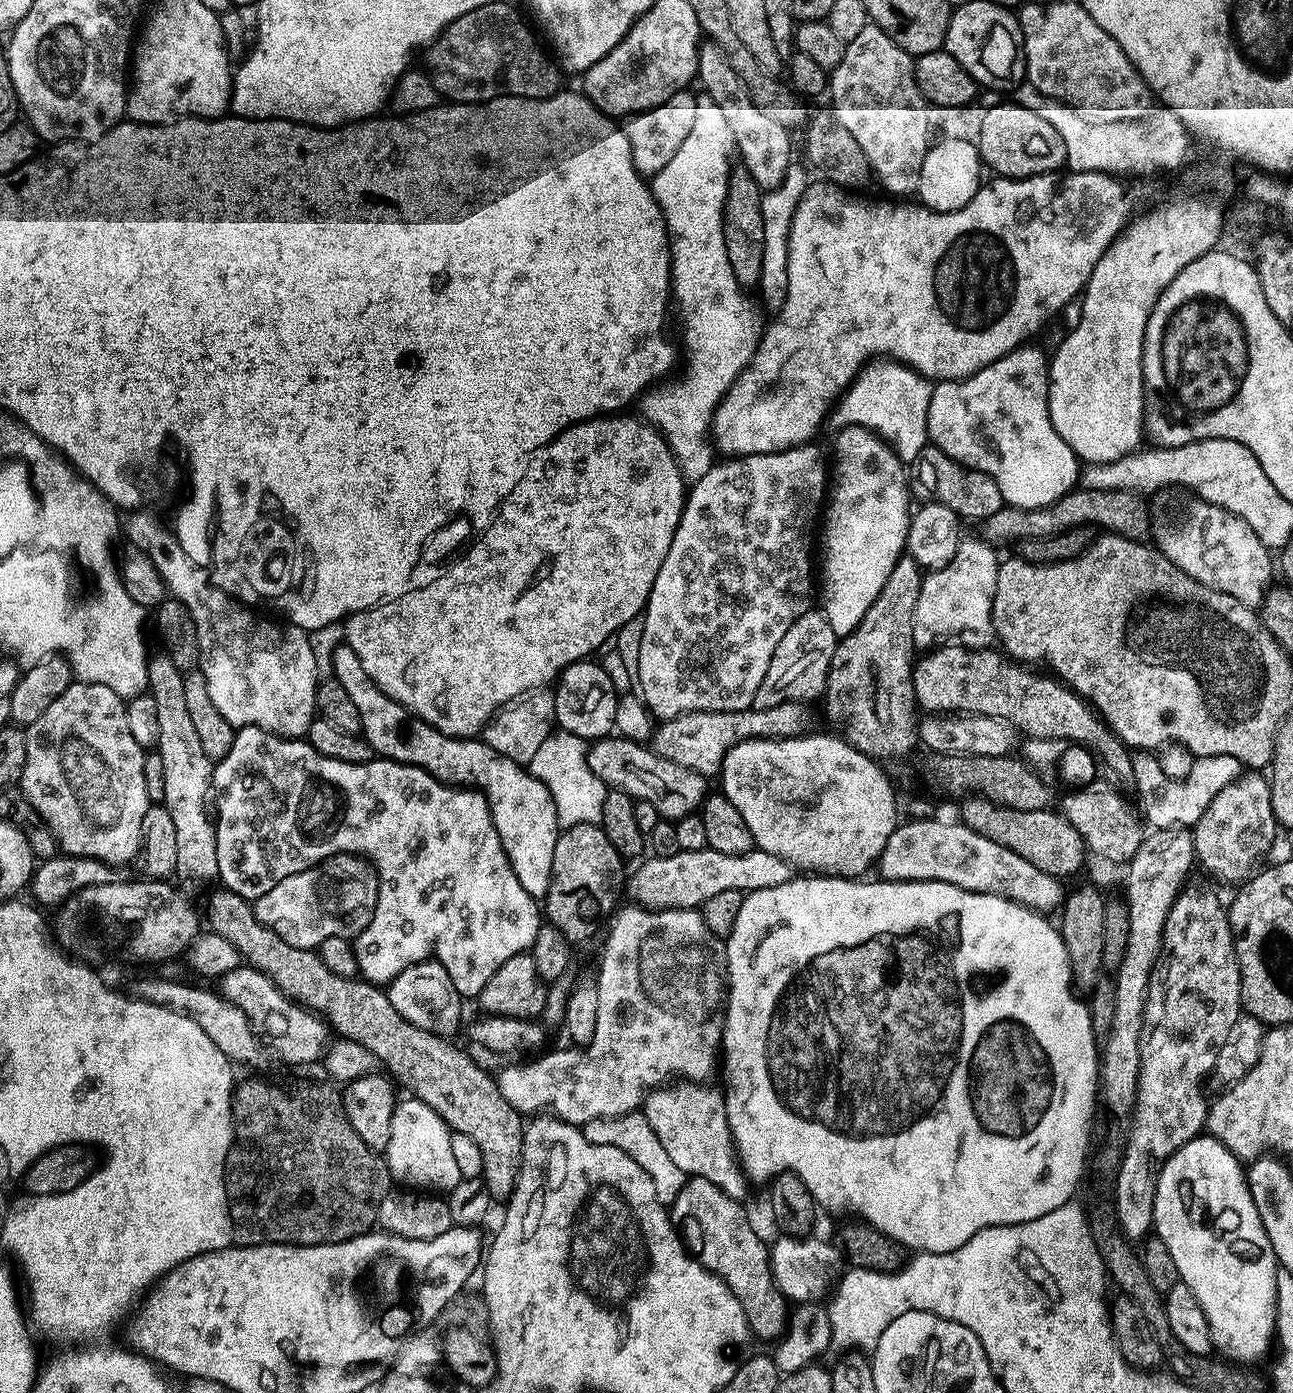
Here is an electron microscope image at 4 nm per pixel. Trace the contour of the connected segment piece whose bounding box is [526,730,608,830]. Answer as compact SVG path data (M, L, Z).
M554 730L538 746L534 757L526 765L527 771L547 786L555 802L559 829L573 828L576 824L601 823L608 787L593 775L588 765L589 747L589 743L578 735Z

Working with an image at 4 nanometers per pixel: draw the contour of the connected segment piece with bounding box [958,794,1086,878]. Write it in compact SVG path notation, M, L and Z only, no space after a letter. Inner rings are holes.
M975 794L963 797L959 804L959 823L999 846L1008 847L1014 854L1021 855L1046 874L1066 878L1074 875L1084 864L1084 839L1059 811L1010 809L1006 805L995 804L986 797Z

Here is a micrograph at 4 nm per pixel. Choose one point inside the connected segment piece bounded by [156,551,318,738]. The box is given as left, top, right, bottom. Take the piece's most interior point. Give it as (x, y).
(256, 675)

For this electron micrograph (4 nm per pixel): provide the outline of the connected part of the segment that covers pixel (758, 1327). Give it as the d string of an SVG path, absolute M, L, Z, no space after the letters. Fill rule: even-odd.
M689 1179L670 1207L671 1215L685 1216L692 1223L692 1228L700 1239L699 1263L723 1283L732 1293L732 1299L737 1305L740 1303L740 1308L748 1319L749 1330L764 1340L775 1341L786 1331L790 1308L788 1312L789 1305L772 1276L771 1262L764 1264L764 1254L770 1250L769 1245L765 1244L760 1248L761 1244L756 1244L761 1233L758 1231L752 1236L756 1228L748 1232L753 1221L748 1216L740 1220L746 1214L745 1209L730 1197L724 1200L727 1194L720 1196L723 1190L716 1192L718 1188L718 1185L708 1188L708 1180Z

